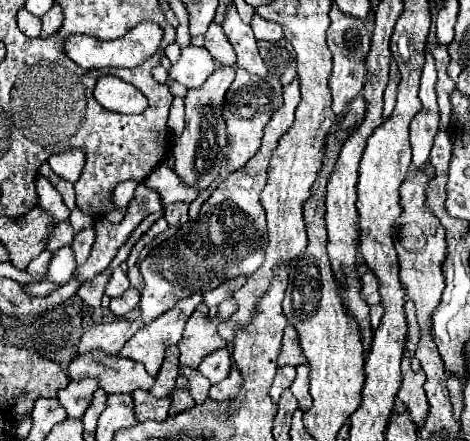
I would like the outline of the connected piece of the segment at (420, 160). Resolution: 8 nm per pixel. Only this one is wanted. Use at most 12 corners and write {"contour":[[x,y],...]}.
{"contour":[[426,51],[420,83],[422,111],[410,125],[412,163],[428,161],[440,125],[436,67]]}

